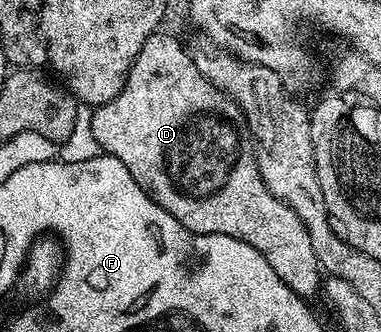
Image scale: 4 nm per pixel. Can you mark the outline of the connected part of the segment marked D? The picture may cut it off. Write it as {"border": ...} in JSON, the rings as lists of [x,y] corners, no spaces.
{"border":[[[159,32],[148,36],[148,40],[144,40],[144,48],[140,48],[126,77],[125,88],[115,98],[108,100],[108,104],[93,107],[91,124],[92,133],[100,150],[110,154],[116,160],[120,160],[120,164],[124,164],[124,168],[128,168],[128,172],[132,172],[132,176],[141,184],[143,190],[160,204],[160,208],[164,208],[172,216],[176,216],[176,220],[180,220],[180,224],[184,224],[184,228],[188,228],[191,234],[223,234],[232,236],[239,243],[252,244],[252,248],[256,248],[256,252],[260,252],[260,256],[264,256],[264,260],[268,260],[272,272],[276,272],[276,276],[280,276],[280,280],[284,280],[284,284],[288,284],[288,288],[292,288],[292,292],[296,292],[301,298],[307,300],[313,299],[313,294],[319,293],[324,281],[324,274],[316,260],[316,252],[312,249],[312,239],[308,237],[308,228],[304,228],[300,216],[296,216],[296,212],[292,212],[292,208],[287,202],[281,202],[279,198],[272,196],[272,192],[268,192],[268,188],[260,176],[258,160],[254,156],[254,143],[250,130],[246,126],[246,117],[243,116],[242,110],[236,102],[203,76],[200,68],[196,68],[191,51],[186,51],[172,35]]]}

